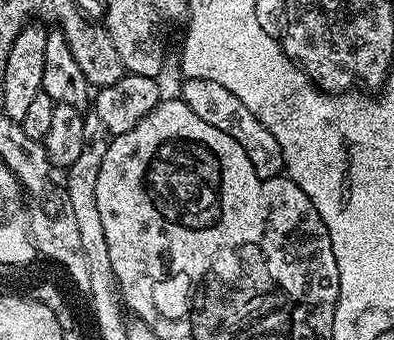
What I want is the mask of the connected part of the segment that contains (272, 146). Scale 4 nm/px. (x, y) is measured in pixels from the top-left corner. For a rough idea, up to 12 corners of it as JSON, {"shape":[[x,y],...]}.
{"shape":[[191,77],[180,100],[244,147],[263,181],[283,172],[276,135],[212,83]]}

